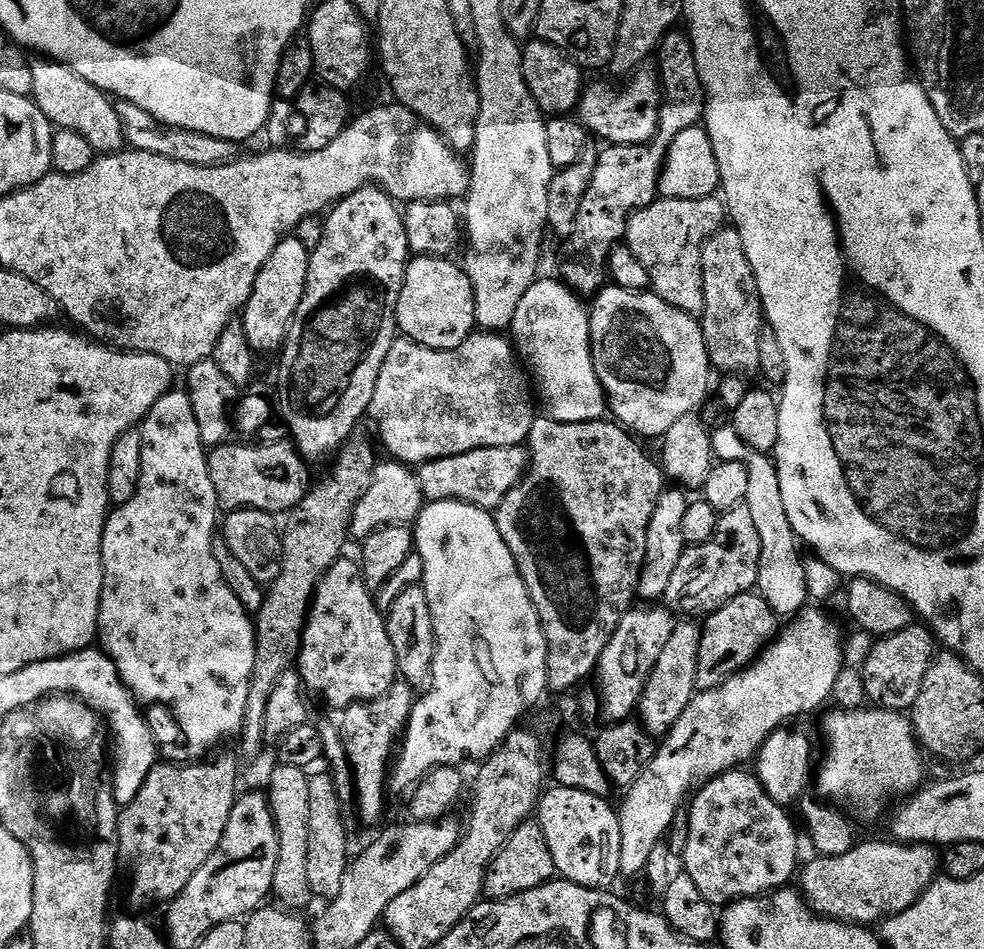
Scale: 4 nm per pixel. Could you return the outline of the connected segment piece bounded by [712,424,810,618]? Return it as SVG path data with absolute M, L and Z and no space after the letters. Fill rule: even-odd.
M724 424L712 432L712 453L721 463L736 461L743 463L747 470L746 498L743 505L750 511L762 546L755 587L757 595L767 602L777 617L790 618L797 615L805 609L805 602L810 598L806 582L807 569L796 554L798 541L782 504L775 463L765 453L750 450L730 424Z

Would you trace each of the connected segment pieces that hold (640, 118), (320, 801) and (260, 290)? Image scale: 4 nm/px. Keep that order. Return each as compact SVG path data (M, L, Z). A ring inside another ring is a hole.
M652 66L642 67L632 73L625 84L628 85L624 92L615 92L608 84L585 87L578 105L578 119L595 139L597 136L598 139L605 140L605 145L649 144L652 135L656 133L662 99L657 69Z
M331 775L312 776L309 784L309 861L307 877L313 897L318 901L330 902L342 890L342 878L346 878L346 870L350 863L348 856L348 838L344 830L344 818L340 807L342 801L336 793Z
M289 238L277 246L270 258L266 258L266 266L262 266L248 303L242 309L242 323L253 353L276 354L283 349L288 328L298 310L298 302L302 302L302 294L306 290L309 255L302 242Z

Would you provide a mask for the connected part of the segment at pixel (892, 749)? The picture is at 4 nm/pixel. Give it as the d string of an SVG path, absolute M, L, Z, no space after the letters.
M875 706L846 712L832 710L829 713L824 720L824 761L821 764L819 761L818 771L814 776L814 788L817 788L822 795L829 796L824 798L836 806L849 804L850 807L856 808L858 815L872 820L876 816L876 811L887 800L899 801L920 791L925 783L925 757L922 755L920 745L916 742L916 737L912 735L912 726L907 715L888 712L884 708Z

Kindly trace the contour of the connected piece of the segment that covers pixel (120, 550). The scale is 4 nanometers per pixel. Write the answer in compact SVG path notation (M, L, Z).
M170 390L154 402L154 406L145 414L138 431L142 442L142 474L138 478L138 490L134 490L134 498L130 502L113 507L104 522L104 537L102 538L102 594L100 595L100 613L98 614L98 644L102 652L112 660L119 676L119 683L141 705L161 704L172 715L184 744L188 747L189 757L204 758L209 755L211 748L219 746L223 740L239 737L242 722L246 714L246 698L249 694L250 678L254 672L254 654L256 653L256 626L253 617L244 609L242 602L230 590L224 580L220 564L216 560L216 544L212 535L218 532L218 505L214 486L208 474L208 452L202 438L198 434L198 422L194 418L193 406L187 391Z

